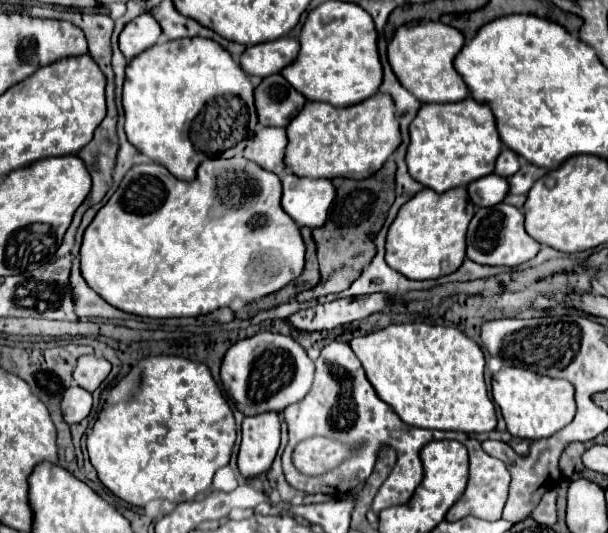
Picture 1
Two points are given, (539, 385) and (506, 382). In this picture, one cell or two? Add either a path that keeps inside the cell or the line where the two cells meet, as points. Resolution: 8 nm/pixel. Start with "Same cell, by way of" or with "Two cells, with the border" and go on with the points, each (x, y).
Same cell, by way of (538, 386)

